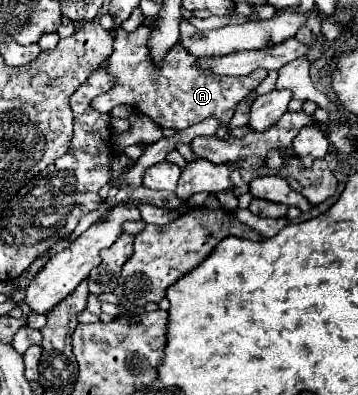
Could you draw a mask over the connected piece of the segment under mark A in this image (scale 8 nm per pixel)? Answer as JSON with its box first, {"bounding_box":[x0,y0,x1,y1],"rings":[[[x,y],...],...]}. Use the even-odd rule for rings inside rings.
{"bounding_box":[91,27,267,129],"rings":[[[121,27],[115,31],[113,55],[107,61],[107,73],[115,79],[111,91],[95,97],[91,107],[99,113],[109,113],[115,105],[129,105],[139,113],[151,117],[159,127],[187,129],[195,123],[201,123],[207,117],[215,117],[221,127],[225,127],[235,111],[235,105],[253,91],[267,75],[267,71],[257,69],[245,77],[223,77],[211,75],[211,71],[199,71],[199,59],[189,51],[179,47],[179,41],[171,51],[155,63],[151,59],[151,49],[147,47],[151,37],[151,27],[137,27],[133,33],[123,31]]]}

